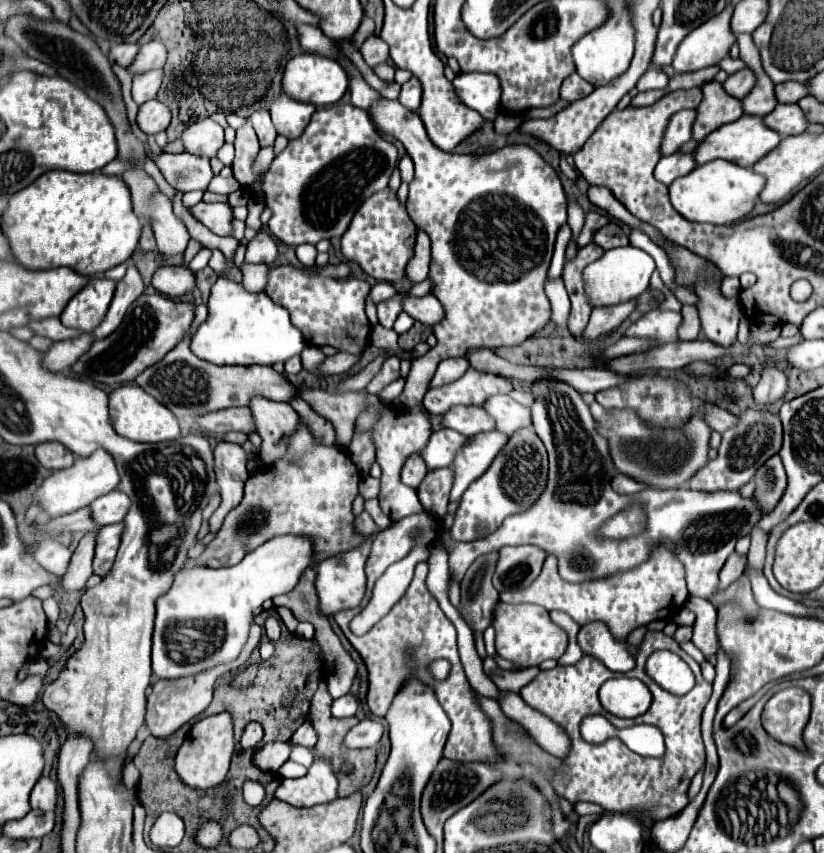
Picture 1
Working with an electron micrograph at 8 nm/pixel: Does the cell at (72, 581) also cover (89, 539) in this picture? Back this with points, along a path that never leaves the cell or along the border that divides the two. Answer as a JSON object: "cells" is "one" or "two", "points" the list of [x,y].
{"cells":"one","points":[[85,560]]}

